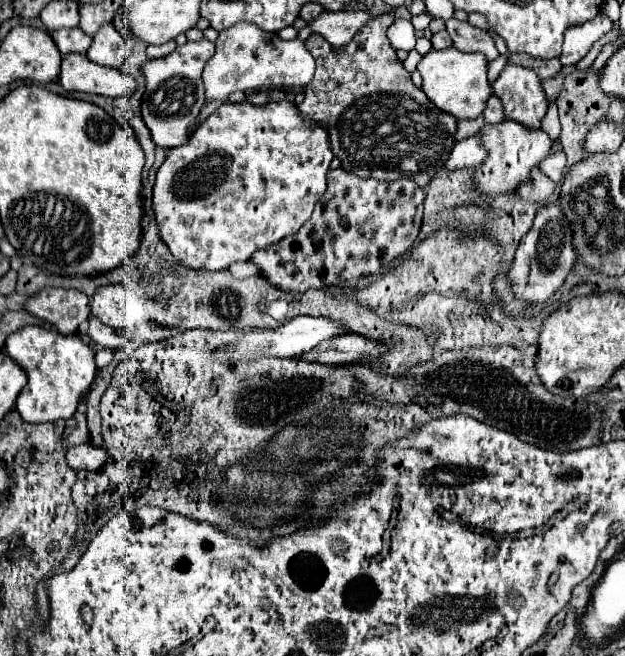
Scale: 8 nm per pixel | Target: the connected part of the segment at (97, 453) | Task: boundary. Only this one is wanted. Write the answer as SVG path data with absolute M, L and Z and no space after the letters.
M78 445L68 449L66 453L68 465L74 471L98 471L108 463L108 453L102 447L94 447L94 445Z

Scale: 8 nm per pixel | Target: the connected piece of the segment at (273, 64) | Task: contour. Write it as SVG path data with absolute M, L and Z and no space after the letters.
M236 23L220 31L220 37L216 41L216 55L208 61L202 73L206 103L226 103L228 97L236 91L256 93L270 89L304 89L312 81L314 69L314 57L306 51L302 41L282 41L278 39L278 35L262 31L254 23Z

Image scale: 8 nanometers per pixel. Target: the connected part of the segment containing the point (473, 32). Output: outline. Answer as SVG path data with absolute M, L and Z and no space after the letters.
M454 17L450 21L446 21L446 31L450 33L454 47L462 49L466 53L482 53L486 57L486 61L494 61L500 53L494 47L494 41L490 39L490 35L482 29L472 27L468 21L456 21Z

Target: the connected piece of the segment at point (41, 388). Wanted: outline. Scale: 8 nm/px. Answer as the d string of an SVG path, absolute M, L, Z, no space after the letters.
M28 325L14 331L6 339L4 349L28 377L28 383L16 401L16 411L22 419L26 423L54 423L58 419L70 419L80 397L88 393L96 375L94 353L90 347L78 335L64 337L54 329Z

